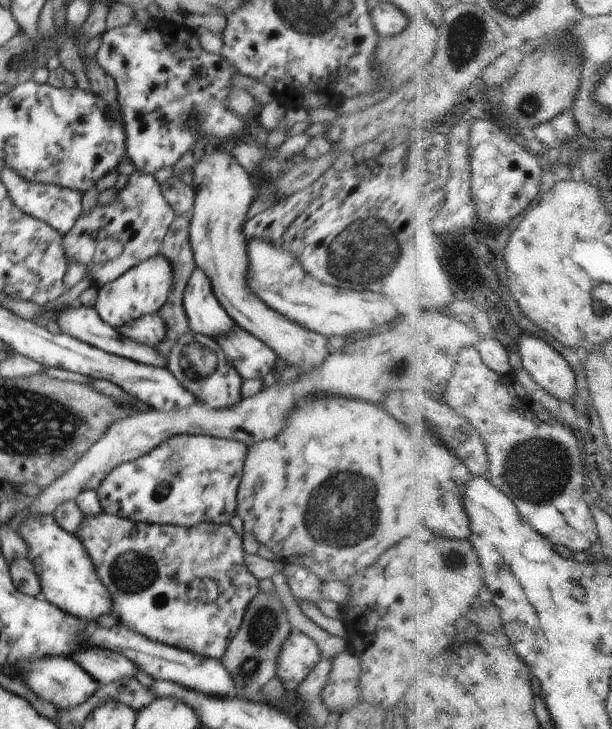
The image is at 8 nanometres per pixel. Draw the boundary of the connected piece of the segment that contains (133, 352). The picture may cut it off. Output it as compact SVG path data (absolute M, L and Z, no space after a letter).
M66 305L61 311L57 312L56 324L65 335L73 339L81 340L90 346L99 348L111 355L118 355L145 365L166 368L167 358L164 359L154 347L141 345L119 335L115 328L105 323L96 312L94 307L83 307L82 305Z

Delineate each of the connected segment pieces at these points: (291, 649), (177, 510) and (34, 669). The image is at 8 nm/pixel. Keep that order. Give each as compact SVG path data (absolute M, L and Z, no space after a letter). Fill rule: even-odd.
M292 630L277 656L276 674L285 690L297 690L298 685L320 661L315 641L299 630Z
M180 434L180 438L167 438L163 443L160 443L156 448L148 451L148 454L143 454L136 460L125 462L116 468L113 468L104 480L100 482L96 489L102 510L105 513L129 518L134 522L153 523L154 525L178 525L188 528L201 522L214 523L219 525L228 525L231 518L237 514L237 488L242 478L244 461L247 455L248 446L242 441L236 441L233 438L192 438L192 434Z
M58 656L58 658L40 658L36 662L27 662L23 666L21 673L14 673L10 677L24 683L38 699L50 703L59 711L67 711L82 704L100 687L100 684L92 676L88 676L76 662L66 660L64 656Z

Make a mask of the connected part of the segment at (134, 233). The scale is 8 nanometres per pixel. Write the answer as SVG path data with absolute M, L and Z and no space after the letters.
M136 170L129 176L124 192L109 204L96 203L87 215L80 215L74 226L62 236L65 257L87 268L93 286L112 282L132 266L155 257L165 234L175 219L174 209L165 202L160 184L153 175Z

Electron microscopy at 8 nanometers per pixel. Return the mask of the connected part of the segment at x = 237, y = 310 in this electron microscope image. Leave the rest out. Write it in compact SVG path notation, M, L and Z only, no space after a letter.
M208 148L191 171L195 195L190 212L189 241L196 266L208 274L215 297L236 325L264 342L287 366L298 366L301 374L313 371L329 357L328 338L316 334L316 331L306 330L296 322L282 322L286 317L268 308L260 298L256 298L256 294L252 294L252 290L248 290L246 284L249 256L243 226L257 193L251 176L228 152L212 148Z

